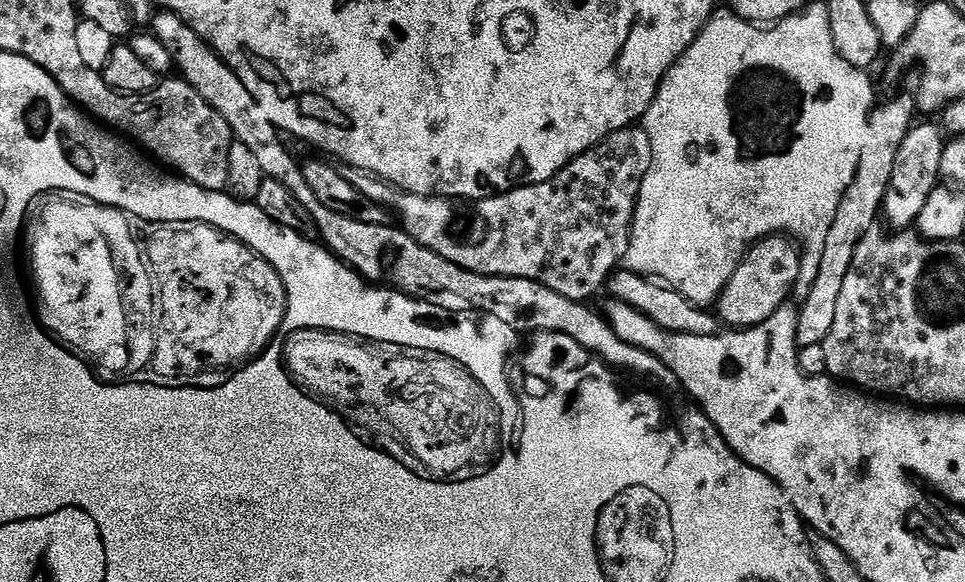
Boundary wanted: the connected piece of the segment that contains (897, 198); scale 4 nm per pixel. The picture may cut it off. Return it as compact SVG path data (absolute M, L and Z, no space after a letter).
M917 123L906 134L906 138L902 138L902 146L898 146L898 158L894 158L894 178L890 178L890 186L882 205L882 216L883 219L888 219L889 229L911 229L917 223L922 210L926 210L930 194L934 194L941 183L940 171L946 132L939 123L936 124Z

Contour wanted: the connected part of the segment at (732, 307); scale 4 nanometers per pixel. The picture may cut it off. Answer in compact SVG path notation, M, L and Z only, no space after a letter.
M783 234L766 236L752 245L720 295L719 319L729 320L733 330L753 328L766 322L768 314L776 312L778 306L789 303L793 295L793 288L798 282L800 253L799 247Z

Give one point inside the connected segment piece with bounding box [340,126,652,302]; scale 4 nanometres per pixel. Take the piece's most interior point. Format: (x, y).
(572, 232)

